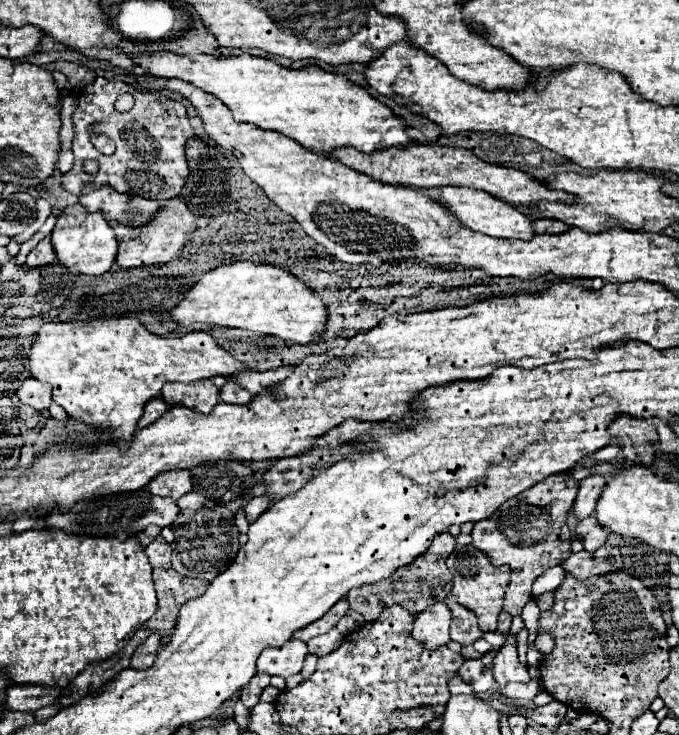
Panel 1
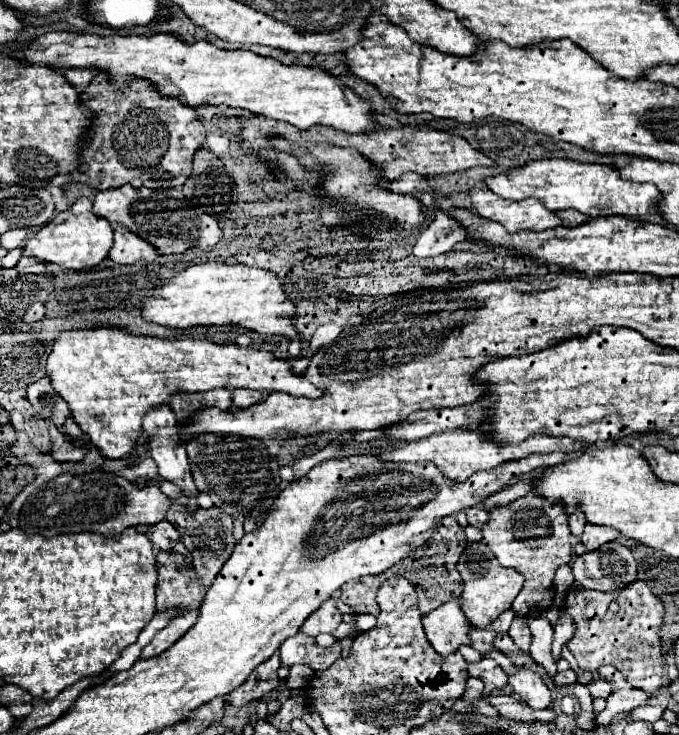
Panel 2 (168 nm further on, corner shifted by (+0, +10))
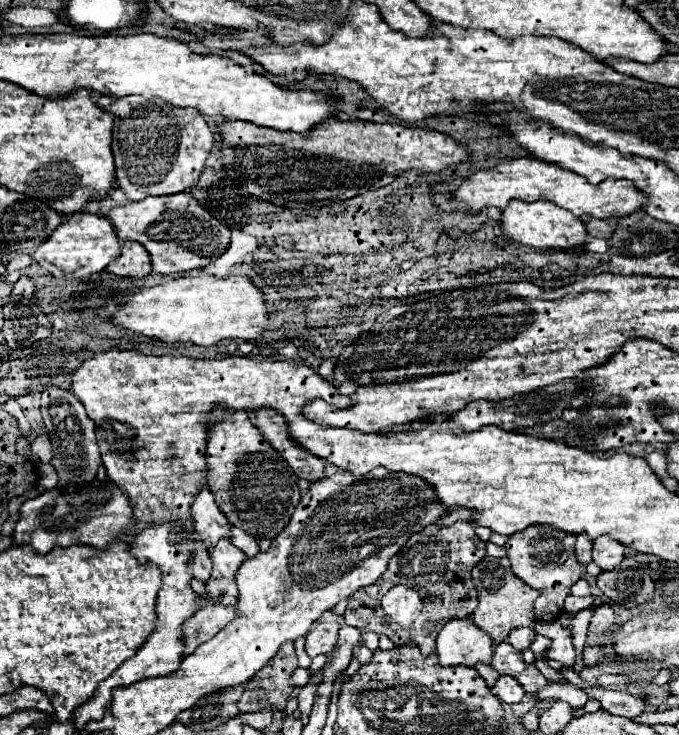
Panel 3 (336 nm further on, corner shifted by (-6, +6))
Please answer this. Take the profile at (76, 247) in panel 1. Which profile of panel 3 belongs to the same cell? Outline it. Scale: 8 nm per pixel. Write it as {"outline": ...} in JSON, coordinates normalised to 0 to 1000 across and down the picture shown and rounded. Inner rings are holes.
{"outline":[[[112,288],[97,302],[91,302],[85,313],[80,313],[77,321],[53,340],[50,354],[80,378],[94,378],[94,376],[130,378],[133,373],[150,370],[174,348],[177,348],[177,329],[171,324],[162,299],[133,288]]]}

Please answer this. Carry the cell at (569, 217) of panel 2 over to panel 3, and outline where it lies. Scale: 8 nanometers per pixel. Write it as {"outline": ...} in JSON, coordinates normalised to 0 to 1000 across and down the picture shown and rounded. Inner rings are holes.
{"outline":[[[869,299],[863,302],[863,310],[866,310],[866,318],[875,324],[898,324],[904,316],[904,310],[895,307],[895,302],[890,299]]]}

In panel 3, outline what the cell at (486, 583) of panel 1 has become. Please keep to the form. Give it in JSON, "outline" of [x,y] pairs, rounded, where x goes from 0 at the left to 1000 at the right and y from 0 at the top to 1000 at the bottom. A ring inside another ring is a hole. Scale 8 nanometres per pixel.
{"outline":[[[716,756],[713,765],[707,765],[707,770],[701,770],[701,776],[695,776],[695,789],[701,795],[704,816],[707,816],[704,827],[695,835],[695,844],[707,857],[713,857],[725,865],[728,876],[742,873],[748,868],[751,857],[757,857],[757,854],[789,849],[786,816],[795,811],[795,805],[781,800],[778,795],[772,795],[766,786],[760,786],[754,781],[748,759]]]}

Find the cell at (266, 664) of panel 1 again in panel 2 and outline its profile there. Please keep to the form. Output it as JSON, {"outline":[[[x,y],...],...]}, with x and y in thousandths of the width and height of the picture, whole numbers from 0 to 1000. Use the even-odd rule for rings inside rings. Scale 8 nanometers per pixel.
{"outline":[[[439,860],[412,876],[409,890],[415,906],[451,903],[459,912],[480,912],[480,906],[486,906],[501,893],[501,876],[495,873],[486,882],[471,882],[459,865]]]}

